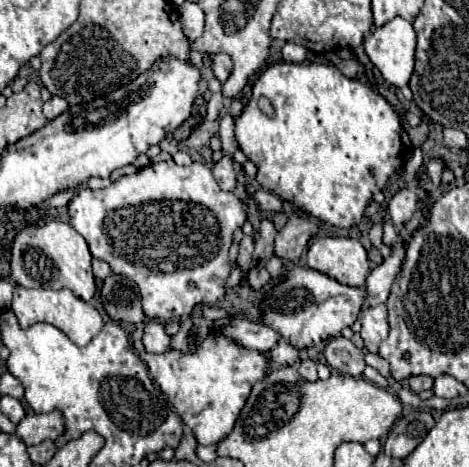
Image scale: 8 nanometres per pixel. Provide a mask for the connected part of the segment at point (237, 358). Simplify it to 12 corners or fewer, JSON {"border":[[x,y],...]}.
{"border":[[210,334],[142,354],[198,444],[234,428],[268,356]]}

